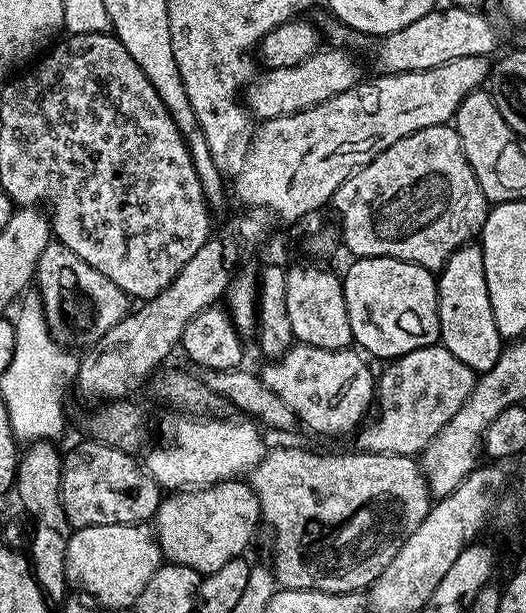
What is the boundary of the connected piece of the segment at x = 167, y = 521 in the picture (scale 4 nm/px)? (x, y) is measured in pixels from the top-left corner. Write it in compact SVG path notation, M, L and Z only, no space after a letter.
M230 479L206 489L173 491L162 496L155 518L155 536L166 562L191 567L204 575L219 571L231 559L242 556L261 524L255 491L244 480Z

